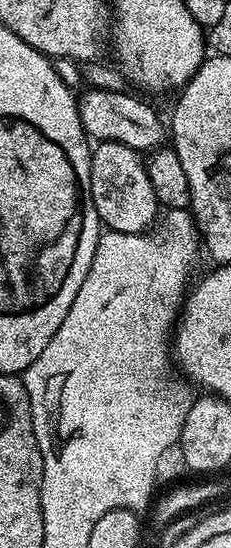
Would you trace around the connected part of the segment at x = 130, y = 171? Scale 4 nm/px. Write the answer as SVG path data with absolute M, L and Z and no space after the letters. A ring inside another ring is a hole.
M100 141L93 146L90 154L90 190L99 222L107 230L145 234L159 216L160 206L143 154L124 143Z

